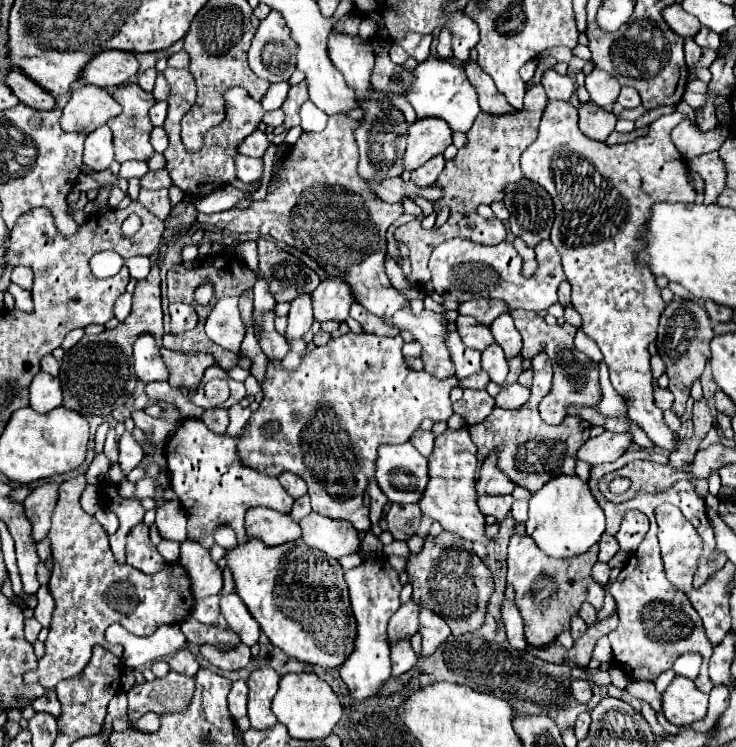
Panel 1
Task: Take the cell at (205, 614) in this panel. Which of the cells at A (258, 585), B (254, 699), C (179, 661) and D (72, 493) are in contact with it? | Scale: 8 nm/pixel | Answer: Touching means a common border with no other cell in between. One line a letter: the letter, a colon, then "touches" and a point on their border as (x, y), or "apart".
A: apart
B: apart
C: apart
D: touches (193, 606)

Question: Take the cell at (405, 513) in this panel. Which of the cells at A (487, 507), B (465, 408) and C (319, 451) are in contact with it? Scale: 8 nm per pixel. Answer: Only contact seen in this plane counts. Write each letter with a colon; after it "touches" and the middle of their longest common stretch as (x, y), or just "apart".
A: apart
B: apart
C: apart

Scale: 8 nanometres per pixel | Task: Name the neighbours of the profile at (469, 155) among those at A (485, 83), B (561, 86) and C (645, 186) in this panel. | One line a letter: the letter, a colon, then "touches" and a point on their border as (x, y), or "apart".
A: touches (498, 115)
B: touches (545, 90)
C: touches (532, 141)

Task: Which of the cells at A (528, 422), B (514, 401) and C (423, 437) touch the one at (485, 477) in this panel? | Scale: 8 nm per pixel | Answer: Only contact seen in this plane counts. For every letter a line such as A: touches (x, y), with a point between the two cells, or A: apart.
A: touches (498, 467)
B: apart
C: apart

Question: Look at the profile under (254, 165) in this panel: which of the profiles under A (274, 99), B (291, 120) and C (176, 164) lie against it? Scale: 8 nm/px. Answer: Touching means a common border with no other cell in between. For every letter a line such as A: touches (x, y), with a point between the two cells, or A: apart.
A: apart
B: apart
C: touches (235, 165)

